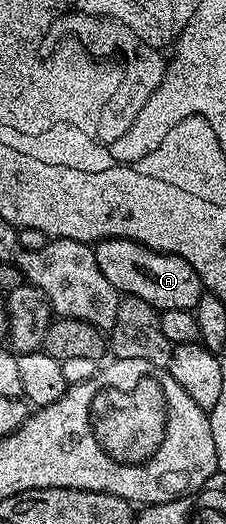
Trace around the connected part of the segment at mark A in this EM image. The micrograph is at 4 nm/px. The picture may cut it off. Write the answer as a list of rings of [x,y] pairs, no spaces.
[[[108,237],[105,241],[93,245],[95,263],[99,263],[99,271],[107,275],[107,283],[117,288],[118,294],[138,297],[151,303],[154,309],[196,309],[203,292],[201,277],[183,259],[174,253],[160,253],[148,249],[131,239]]]

